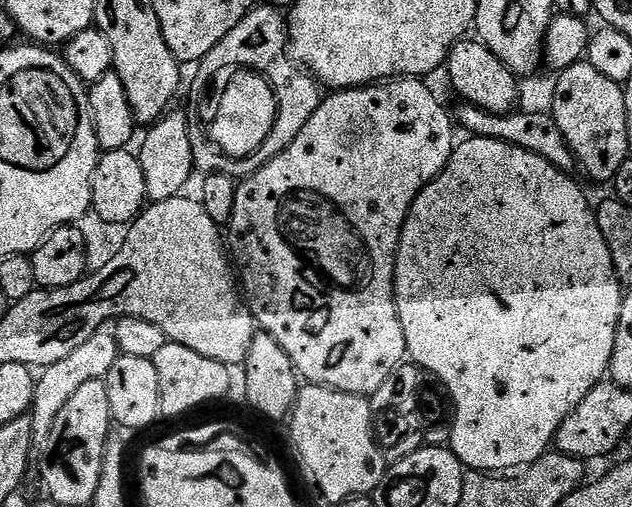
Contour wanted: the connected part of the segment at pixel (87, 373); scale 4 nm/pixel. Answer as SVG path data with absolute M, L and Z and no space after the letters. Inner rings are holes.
M103 329L92 333L92 337L84 341L84 345L68 353L68 357L56 361L56 365L41 368L34 385L34 400L28 412L35 440L41 441L48 437L52 421L56 421L56 413L64 409L64 404L76 394L76 389L82 388L88 381L105 380L108 369L112 369L119 354L113 330Z

